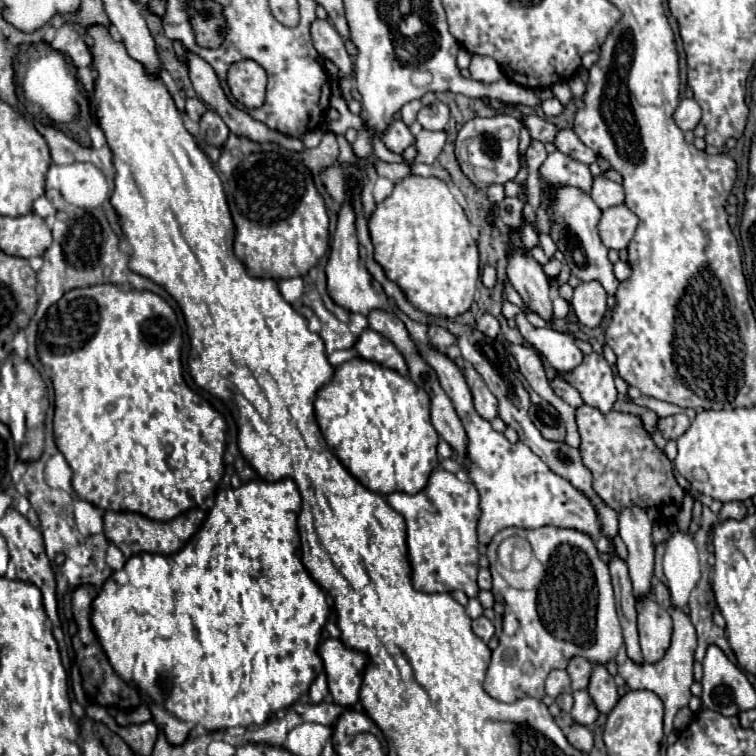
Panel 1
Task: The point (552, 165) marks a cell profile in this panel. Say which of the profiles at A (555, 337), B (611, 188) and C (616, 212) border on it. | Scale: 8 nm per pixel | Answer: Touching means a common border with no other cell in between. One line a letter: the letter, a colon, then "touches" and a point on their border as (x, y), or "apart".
A: apart
B: touches (591, 184)
C: apart

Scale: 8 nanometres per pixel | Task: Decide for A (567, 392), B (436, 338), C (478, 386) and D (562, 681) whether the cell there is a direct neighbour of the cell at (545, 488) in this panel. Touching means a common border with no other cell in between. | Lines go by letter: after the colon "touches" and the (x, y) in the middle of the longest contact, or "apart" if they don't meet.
A: apart
B: touches (436, 347)
C: touches (472, 397)
D: apart

